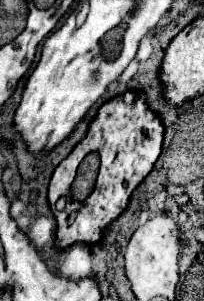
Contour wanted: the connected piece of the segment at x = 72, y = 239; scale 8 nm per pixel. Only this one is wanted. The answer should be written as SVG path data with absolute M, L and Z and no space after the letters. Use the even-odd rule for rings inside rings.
M132 89L126 91L110 101L106 101L96 117L92 119L86 137L72 149L72 153L54 169L50 187L48 187L48 201L52 207L52 213L58 221L56 227L56 247L64 249L70 247L70 243L96 243L100 239L100 231L124 211L128 205L128 199L132 191L138 187L138 183L152 171L156 159L162 151L162 139L164 139L164 125L156 111L150 109L146 97L142 91ZM90 153L100 153L100 173L96 177L94 191L88 195L86 201L78 203L70 197L70 187L76 177L76 169L80 161ZM66 197L66 205L58 209L58 199Z

